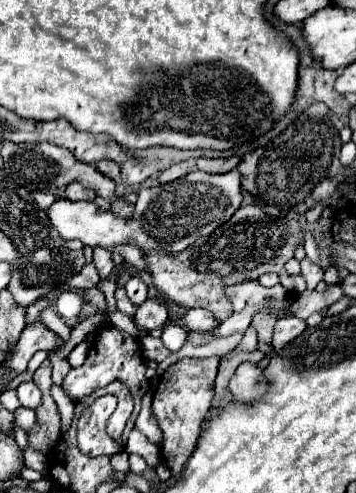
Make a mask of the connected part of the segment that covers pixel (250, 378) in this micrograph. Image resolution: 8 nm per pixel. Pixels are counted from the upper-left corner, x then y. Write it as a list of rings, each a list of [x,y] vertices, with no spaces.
[[[250,361],[240,363],[236,373],[230,379],[230,393],[234,401],[250,405],[256,399],[260,399],[270,389],[270,383],[264,381],[262,375],[264,375],[264,369],[260,365]]]

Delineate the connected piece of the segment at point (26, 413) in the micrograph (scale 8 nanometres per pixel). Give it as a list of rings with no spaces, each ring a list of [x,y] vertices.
[[[18,407],[14,411],[14,421],[12,421],[12,427],[14,429],[24,429],[28,435],[32,433],[32,429],[38,427],[38,419],[36,419],[36,413],[32,409],[26,409],[26,407]]]

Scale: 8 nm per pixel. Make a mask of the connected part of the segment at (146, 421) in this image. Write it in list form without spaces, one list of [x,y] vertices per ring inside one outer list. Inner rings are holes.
[[[150,389],[144,397],[142,397],[142,409],[140,409],[140,415],[136,419],[136,427],[152,441],[152,443],[160,443],[162,441],[162,431],[156,423],[156,419],[152,417],[152,411],[150,411],[150,405],[152,405],[152,395],[154,395],[154,389]]]

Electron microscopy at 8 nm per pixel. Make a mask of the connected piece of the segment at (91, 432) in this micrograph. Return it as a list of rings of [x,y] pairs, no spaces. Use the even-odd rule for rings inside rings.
[[[104,395],[96,399],[88,409],[84,409],[78,419],[78,445],[80,451],[98,457],[98,455],[114,455],[122,451],[120,441],[114,441],[106,433],[106,423],[116,409],[116,397]]]

